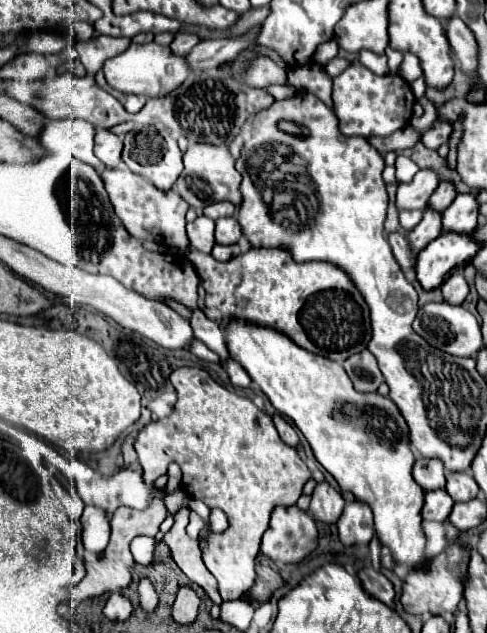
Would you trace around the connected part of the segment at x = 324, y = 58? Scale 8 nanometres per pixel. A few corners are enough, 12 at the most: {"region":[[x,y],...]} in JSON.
{"region":[[335,40],[321,44],[313,55],[313,62],[325,65],[338,54]]}

